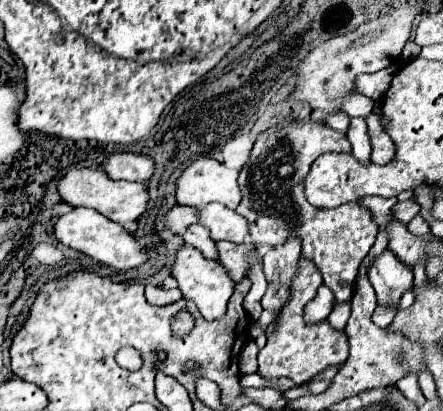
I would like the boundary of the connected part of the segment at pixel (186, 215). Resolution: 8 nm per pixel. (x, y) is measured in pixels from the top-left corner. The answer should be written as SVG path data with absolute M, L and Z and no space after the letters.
M174 205L164 213L164 225L172 233L182 233L186 227L190 227L194 223L196 223L196 217L194 217L192 209L188 209L184 205Z

